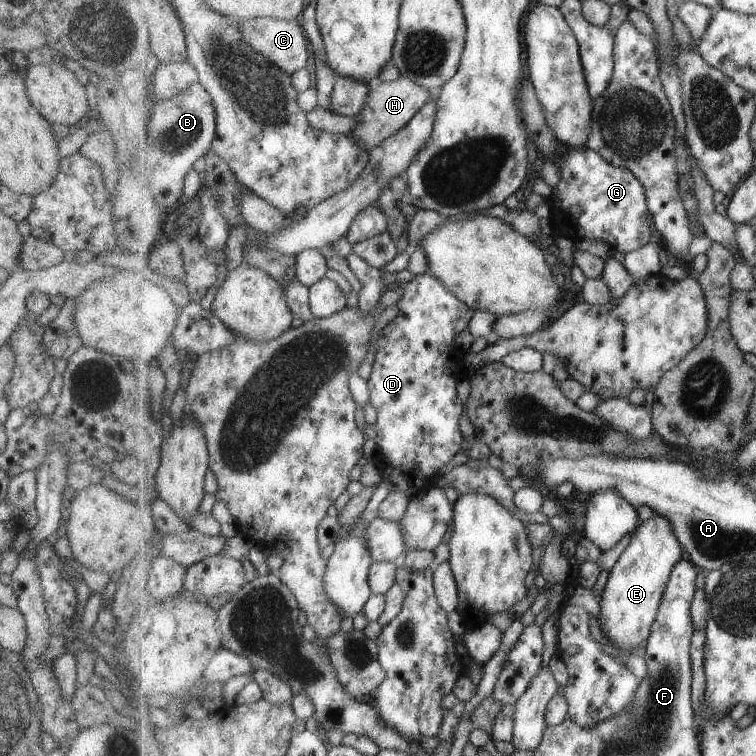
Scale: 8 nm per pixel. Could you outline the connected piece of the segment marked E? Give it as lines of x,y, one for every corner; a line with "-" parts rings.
653,511
649,520
641,522
640,526
631,535
632,540
622,552
615,566
610,570
610,576
604,591
600,606
602,607
601,623
603,635
614,642
610,649
626,651
639,645
647,645
652,636
652,625
656,622
660,605
665,597
665,592
676,565
686,556
684,547
679,541
671,520

